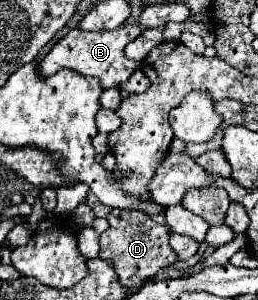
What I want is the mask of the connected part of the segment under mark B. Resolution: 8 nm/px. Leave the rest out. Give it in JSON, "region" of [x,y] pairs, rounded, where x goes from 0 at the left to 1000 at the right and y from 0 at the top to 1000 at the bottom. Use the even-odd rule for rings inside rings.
{"region":[[[461,87],[453,100],[407,100],[407,107],[306,107],[306,100],[275,100],[260,120],[244,120],[205,160],[198,173],[151,207],[151,260],[182,260],[213,240],[229,240],[236,227],[267,227],[314,253],[360,253],[384,260],[391,293],[446,293],[477,273],[500,267],[508,240],[523,240],[547,213],[492,200],[477,160],[523,133],[547,113],[539,87]]]}

